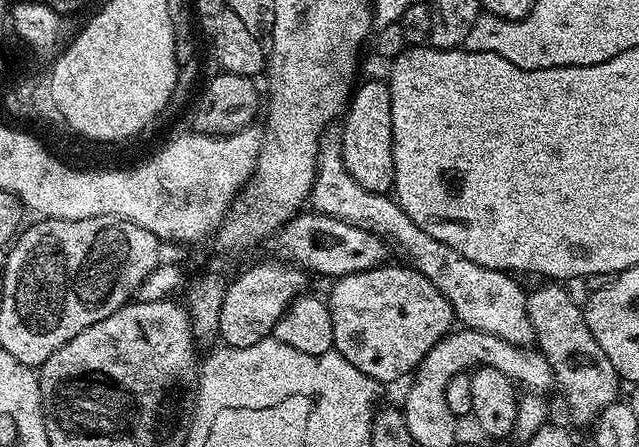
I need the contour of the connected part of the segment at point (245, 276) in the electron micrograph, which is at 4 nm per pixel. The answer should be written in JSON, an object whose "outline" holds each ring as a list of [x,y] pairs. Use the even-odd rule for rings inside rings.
{"outline":[[[270,258],[264,264],[247,268],[232,284],[223,289],[221,318],[219,319],[218,339],[228,348],[253,346],[253,342],[268,339],[274,333],[277,322],[285,310],[304,291],[308,277],[294,264],[278,258]]]}

